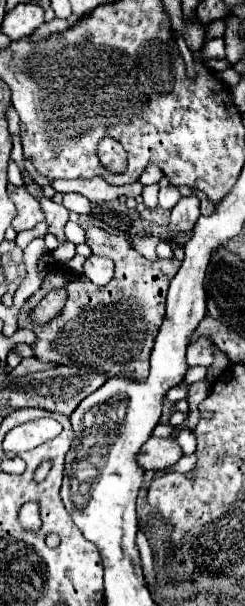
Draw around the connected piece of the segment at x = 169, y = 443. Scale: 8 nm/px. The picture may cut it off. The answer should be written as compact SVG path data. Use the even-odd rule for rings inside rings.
M151 436L137 454L137 464L143 470L163 470L173 466L183 456L175 438L157 438Z

